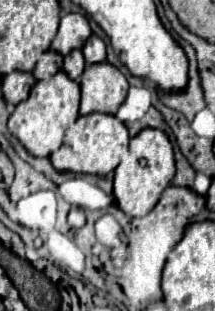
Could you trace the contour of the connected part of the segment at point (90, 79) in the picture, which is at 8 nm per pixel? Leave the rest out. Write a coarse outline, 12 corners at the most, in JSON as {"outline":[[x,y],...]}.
{"outline":[[94,63],[78,78],[80,113],[114,115],[128,81],[110,63]]}

